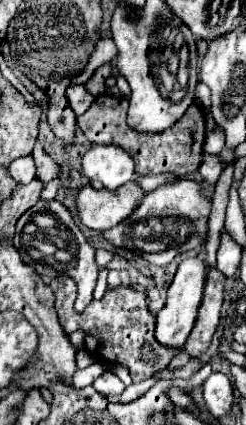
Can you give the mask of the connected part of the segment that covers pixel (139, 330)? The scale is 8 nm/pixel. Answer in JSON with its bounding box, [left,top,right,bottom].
[50,275,176,383]

